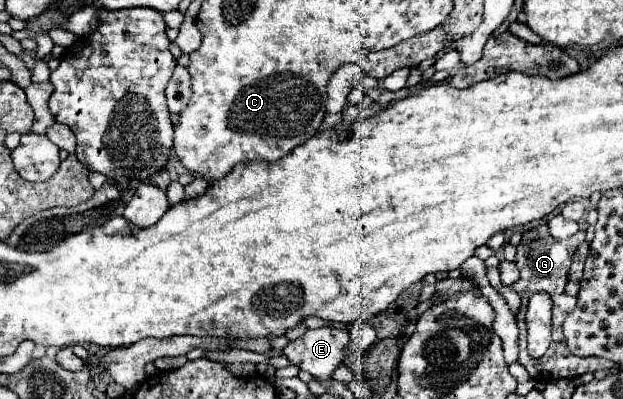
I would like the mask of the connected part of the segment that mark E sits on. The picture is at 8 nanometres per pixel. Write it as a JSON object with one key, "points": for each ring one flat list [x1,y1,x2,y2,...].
{"points":[[335,327,307,329,295,341,289,341,285,355,297,367,303,365,315,379,329,379,335,367,345,359,345,345,349,343,349,331]]}

